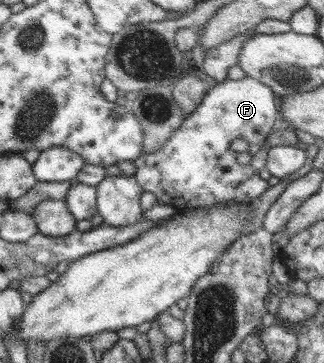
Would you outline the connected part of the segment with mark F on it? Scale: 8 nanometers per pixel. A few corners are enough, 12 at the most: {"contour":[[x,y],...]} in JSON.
{"contour":[[212,83],[134,178],[177,211],[246,203],[270,187],[239,164],[258,151],[275,92]]}

